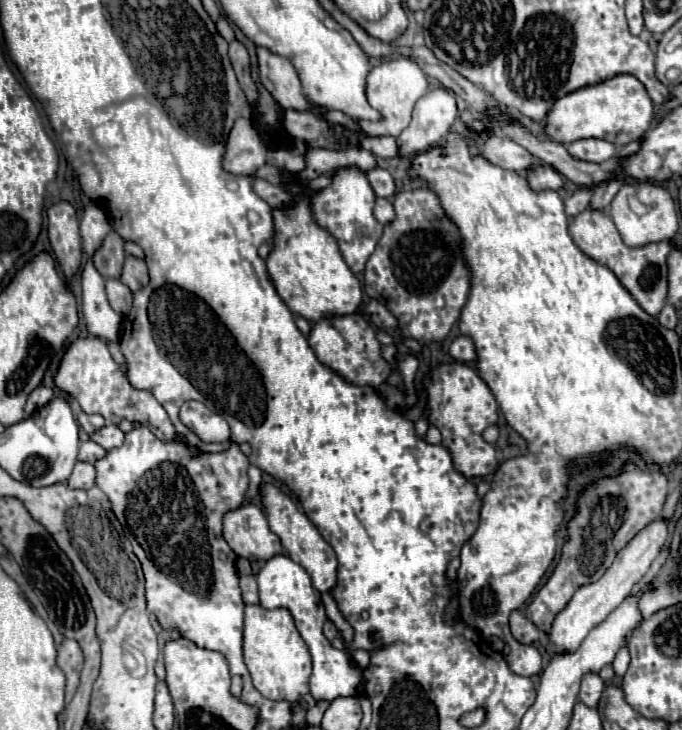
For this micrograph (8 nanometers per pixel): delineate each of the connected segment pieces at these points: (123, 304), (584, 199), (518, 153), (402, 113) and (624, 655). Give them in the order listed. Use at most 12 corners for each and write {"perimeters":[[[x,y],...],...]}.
{"perimeters":[[[117,278],[105,280],[111,308],[131,310],[131,290]],[[579,188],[565,200],[567,216],[583,212],[593,188]],[[493,134],[479,152],[491,164],[525,172],[535,156]],[[409,58],[383,60],[367,76],[381,120],[357,120],[365,136],[399,136],[429,90]],[[629,648],[617,652],[613,670],[623,676],[629,666]]]}

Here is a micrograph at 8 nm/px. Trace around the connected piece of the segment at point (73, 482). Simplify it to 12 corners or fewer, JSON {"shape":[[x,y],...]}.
{"shape":[[77,462],[67,486],[95,486],[93,464]]}

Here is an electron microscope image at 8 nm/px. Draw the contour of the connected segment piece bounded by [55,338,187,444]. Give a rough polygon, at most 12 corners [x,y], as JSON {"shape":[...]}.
{"shape":[[101,338],[65,350],[55,386],[87,414],[183,442],[165,408],[131,388]]}

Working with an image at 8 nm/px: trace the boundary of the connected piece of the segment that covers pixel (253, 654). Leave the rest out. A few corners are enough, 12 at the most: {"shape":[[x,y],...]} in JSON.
{"shape":[[245,606],[243,656],[269,700],[309,692],[311,654],[285,608]]}

